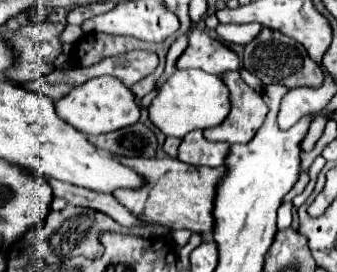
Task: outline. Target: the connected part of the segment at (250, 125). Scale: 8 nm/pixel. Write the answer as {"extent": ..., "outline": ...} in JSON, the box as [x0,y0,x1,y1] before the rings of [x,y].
{"extent":[203,71,269,143],"outline":[[[237,71],[223,73],[221,79],[231,91],[231,113],[221,125],[205,129],[203,133],[209,141],[247,143],[263,125],[269,107],[263,101],[261,93],[253,91]]]}

